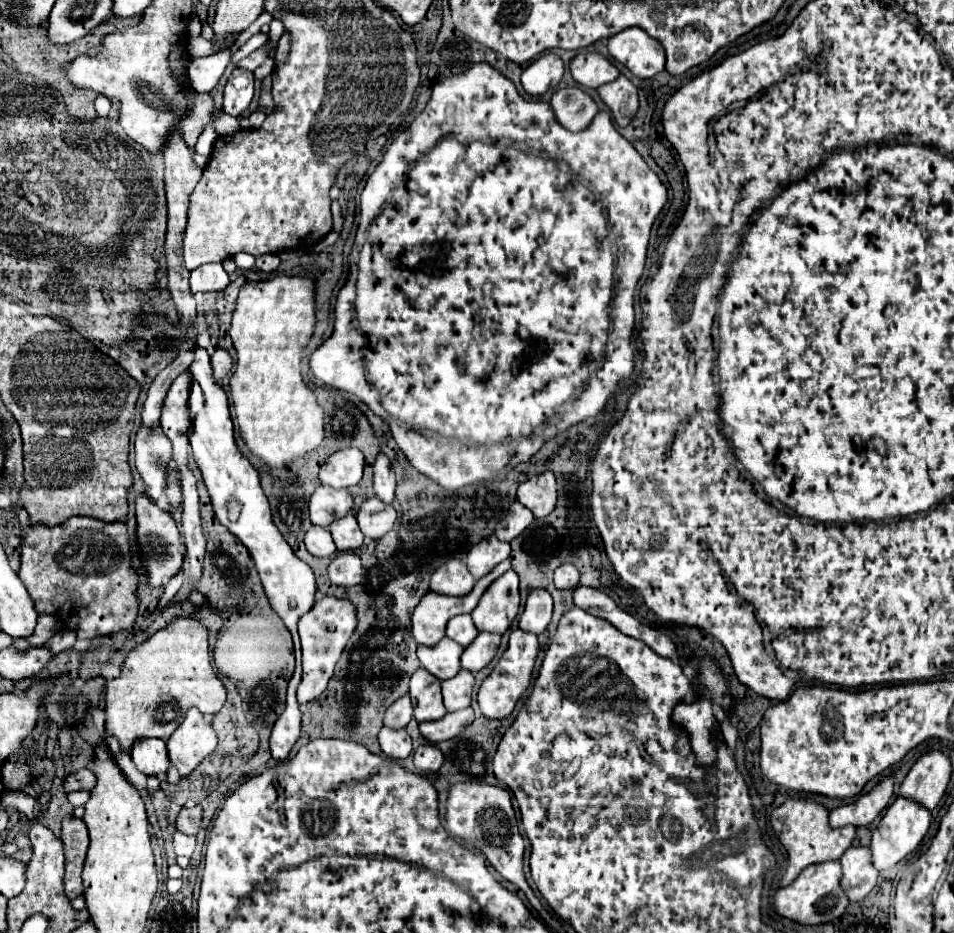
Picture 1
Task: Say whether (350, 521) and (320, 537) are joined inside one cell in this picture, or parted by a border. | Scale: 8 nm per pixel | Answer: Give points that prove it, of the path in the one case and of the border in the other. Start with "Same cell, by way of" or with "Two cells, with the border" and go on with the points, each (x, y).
Two cells, with the border (328, 528), (329, 532), (331, 532), (332, 534), (333, 542), (335, 542), (336, 549), (338, 551)

